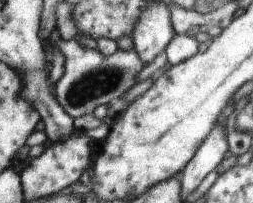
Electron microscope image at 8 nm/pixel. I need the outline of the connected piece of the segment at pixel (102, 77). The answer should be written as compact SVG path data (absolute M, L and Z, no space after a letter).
M57 27L50 33L49 40L64 55L63 75L55 85L55 95L61 107L73 118L93 113L99 105L108 106L119 99L126 91L129 91L137 81L137 75L144 67L144 61L133 47L127 51L117 48L114 53L103 57L97 47L83 47L75 38L63 40Z

